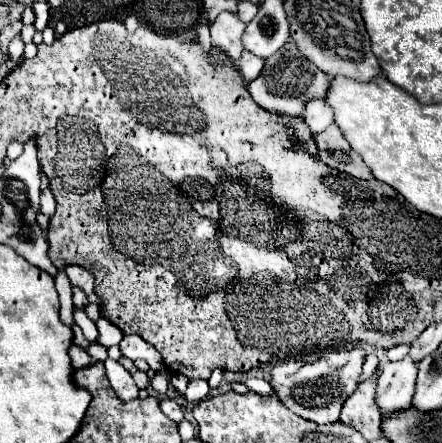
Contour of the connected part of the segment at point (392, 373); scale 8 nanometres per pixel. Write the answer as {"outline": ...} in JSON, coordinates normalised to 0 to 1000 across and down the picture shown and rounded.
{"outline":[[[916,804],[903,817],[867,822],[853,871],[853,912],[867,935],[930,916],[943,840],[943,817],[930,804]]]}

